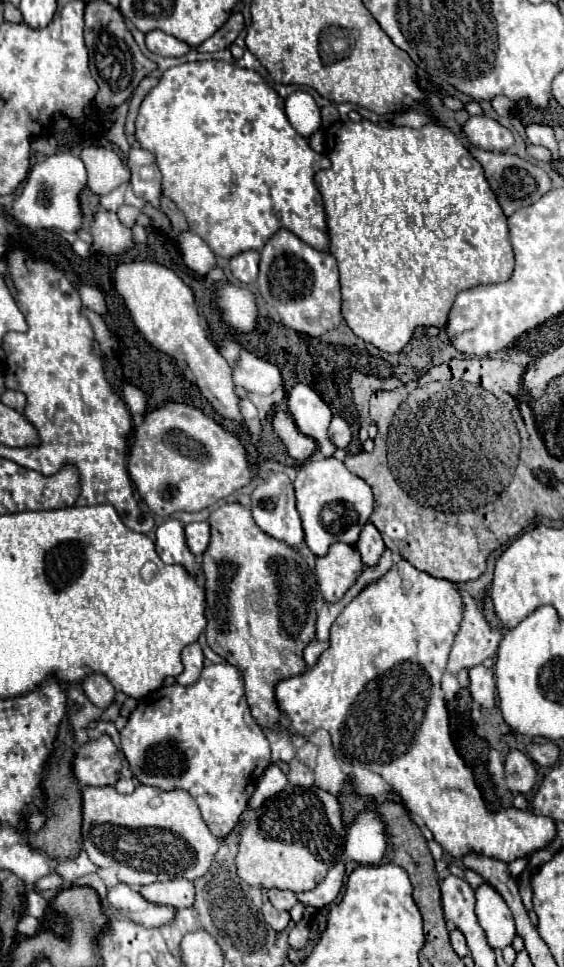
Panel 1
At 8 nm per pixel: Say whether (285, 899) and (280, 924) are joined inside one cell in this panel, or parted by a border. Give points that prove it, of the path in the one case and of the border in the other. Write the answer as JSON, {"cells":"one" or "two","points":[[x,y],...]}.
{"cells":"two","points":[[265,899],[268,899],[277,909],[280,909],[281,911],[290,911]]}

